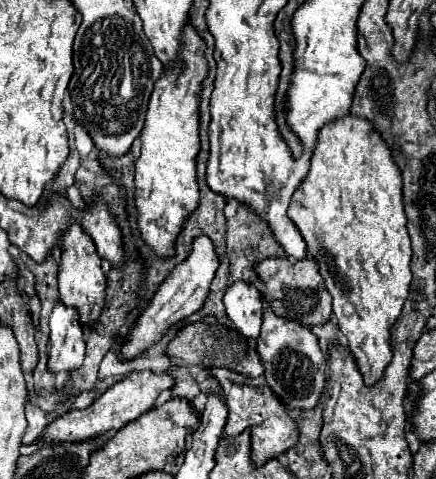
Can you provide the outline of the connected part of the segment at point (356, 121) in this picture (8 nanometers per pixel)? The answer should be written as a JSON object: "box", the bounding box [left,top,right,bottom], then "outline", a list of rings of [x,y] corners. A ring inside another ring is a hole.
{"box":[288,114,412,386],"outline":[[[346,114],[344,118],[332,120],[318,130],[308,176],[294,192],[288,214],[308,244],[308,254],[312,254],[312,260],[316,260],[326,288],[332,294],[338,326],[348,340],[348,350],[356,358],[364,382],[368,386],[374,384],[374,380],[378,382],[386,364],[392,360],[390,328],[394,326],[394,320],[398,320],[408,296],[412,280],[412,248],[406,230],[400,168],[394,164],[386,140],[374,132],[374,126],[368,120]]]}

